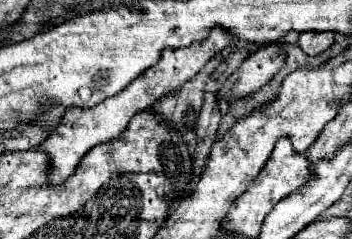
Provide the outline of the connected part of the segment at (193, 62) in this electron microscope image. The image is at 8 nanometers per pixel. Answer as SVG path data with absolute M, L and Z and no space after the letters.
M212 29L210 37L206 41L192 43L184 49L164 49L160 61L156 65L152 65L150 69L146 69L146 73L140 73L126 89L122 89L122 93L104 99L102 103L98 103L92 109L68 109L62 115L60 123L54 129L50 129L48 137L38 145L38 149L42 149L50 159L50 175L48 175L50 181L48 183L60 185L62 181L66 181L66 177L70 177L76 171L80 159L94 145L100 145L100 143L106 143L106 141L118 137L136 113L150 109L160 97L170 95L182 83L192 79L216 53L220 53L226 45L232 45L232 43L238 45L240 39L230 37L230 33L226 33L224 29Z

